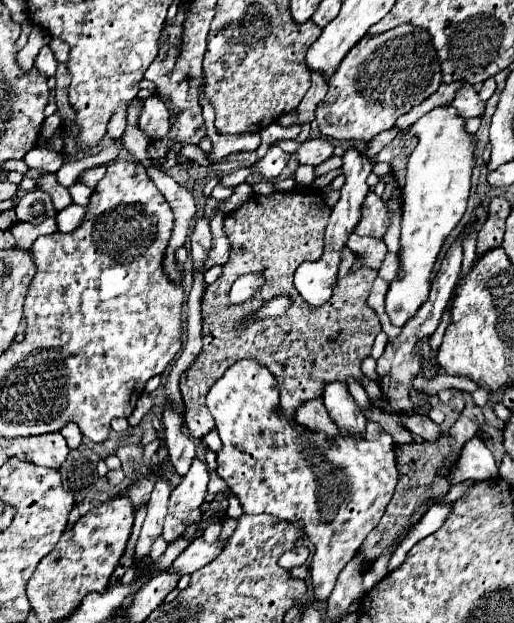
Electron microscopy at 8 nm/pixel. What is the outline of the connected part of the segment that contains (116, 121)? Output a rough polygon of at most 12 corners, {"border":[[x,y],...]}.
{"border":[[122,104],[108,122],[108,136],[118,140],[126,126],[128,104]]}

